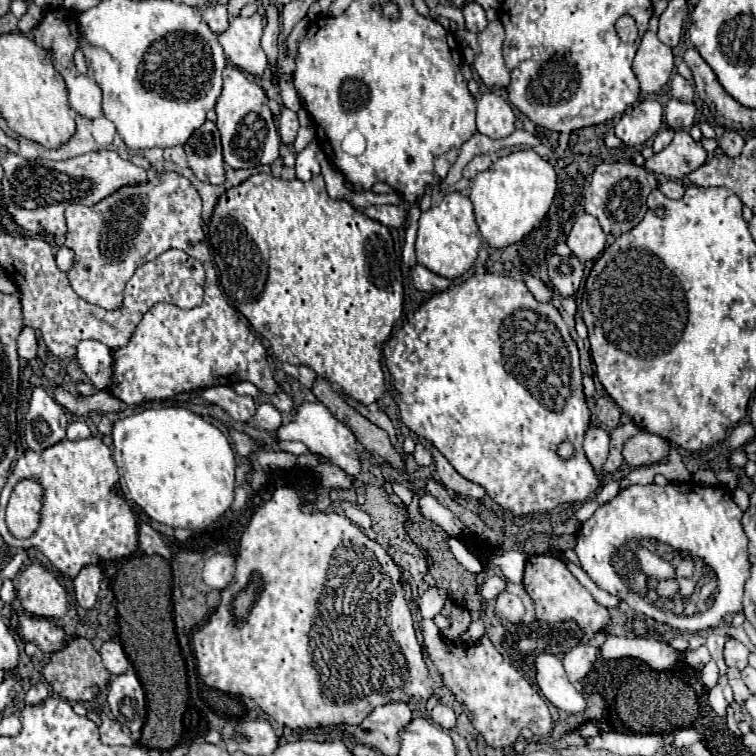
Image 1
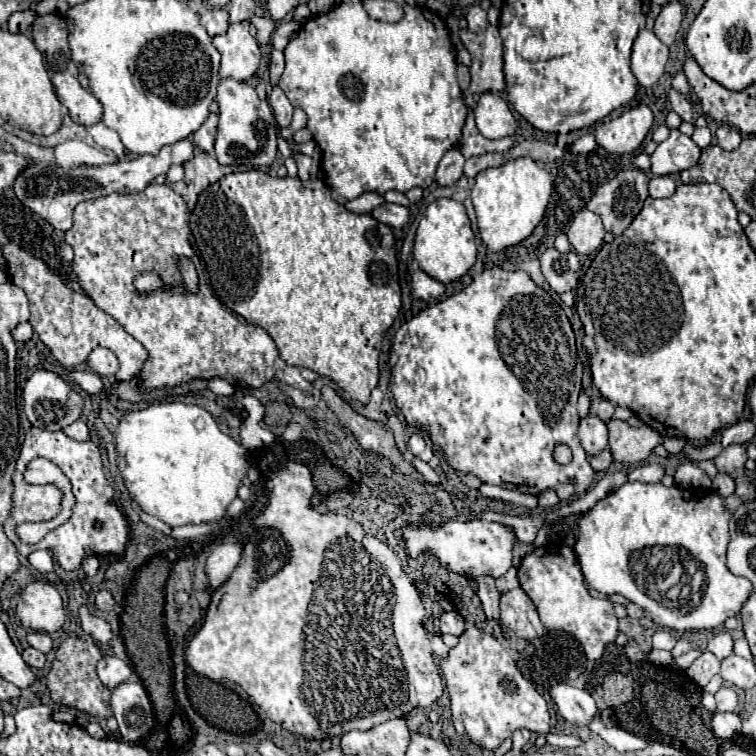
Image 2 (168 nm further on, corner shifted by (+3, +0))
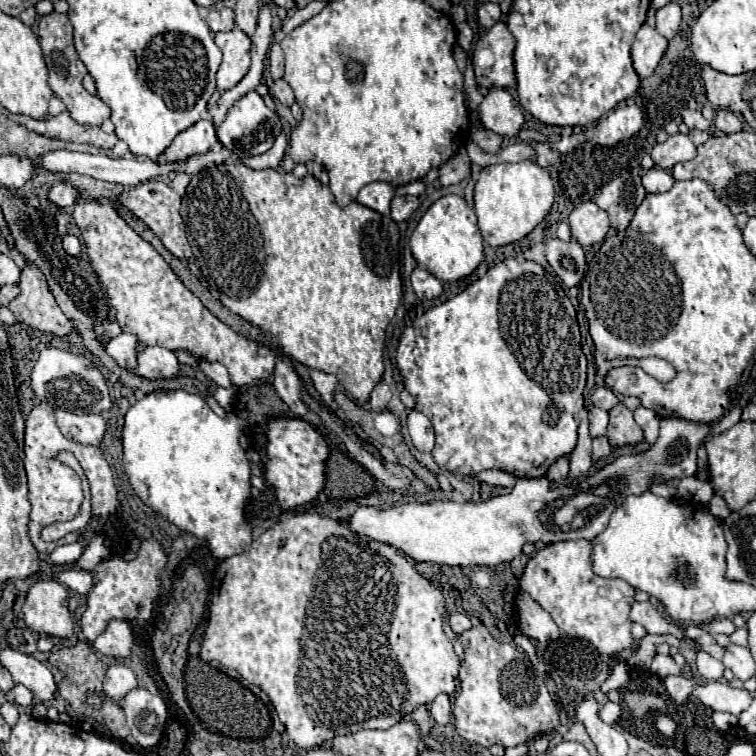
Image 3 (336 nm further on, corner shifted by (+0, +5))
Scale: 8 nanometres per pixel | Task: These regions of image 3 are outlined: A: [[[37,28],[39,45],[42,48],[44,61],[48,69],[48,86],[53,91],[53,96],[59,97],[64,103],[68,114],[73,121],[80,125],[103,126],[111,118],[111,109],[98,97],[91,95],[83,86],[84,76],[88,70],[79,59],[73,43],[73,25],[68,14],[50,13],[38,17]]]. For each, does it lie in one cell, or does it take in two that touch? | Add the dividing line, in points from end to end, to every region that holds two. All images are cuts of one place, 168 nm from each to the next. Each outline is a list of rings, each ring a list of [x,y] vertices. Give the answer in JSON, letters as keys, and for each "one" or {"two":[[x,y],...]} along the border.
{"A":"one"}

